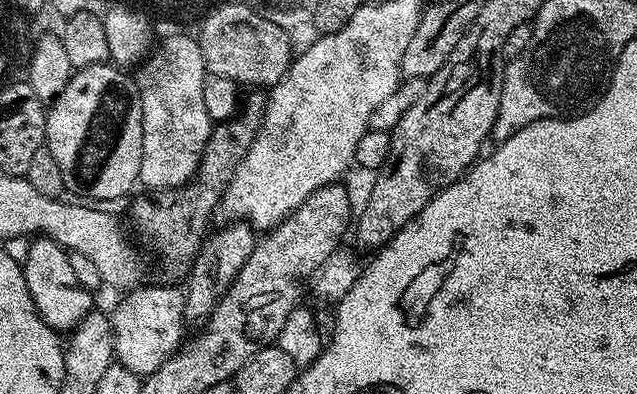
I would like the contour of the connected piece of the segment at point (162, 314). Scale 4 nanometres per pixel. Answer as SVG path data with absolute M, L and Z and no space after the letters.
M139 285L123 294L110 315L114 330L114 357L132 373L151 375L164 361L183 346L184 295L174 287L146 287Z

